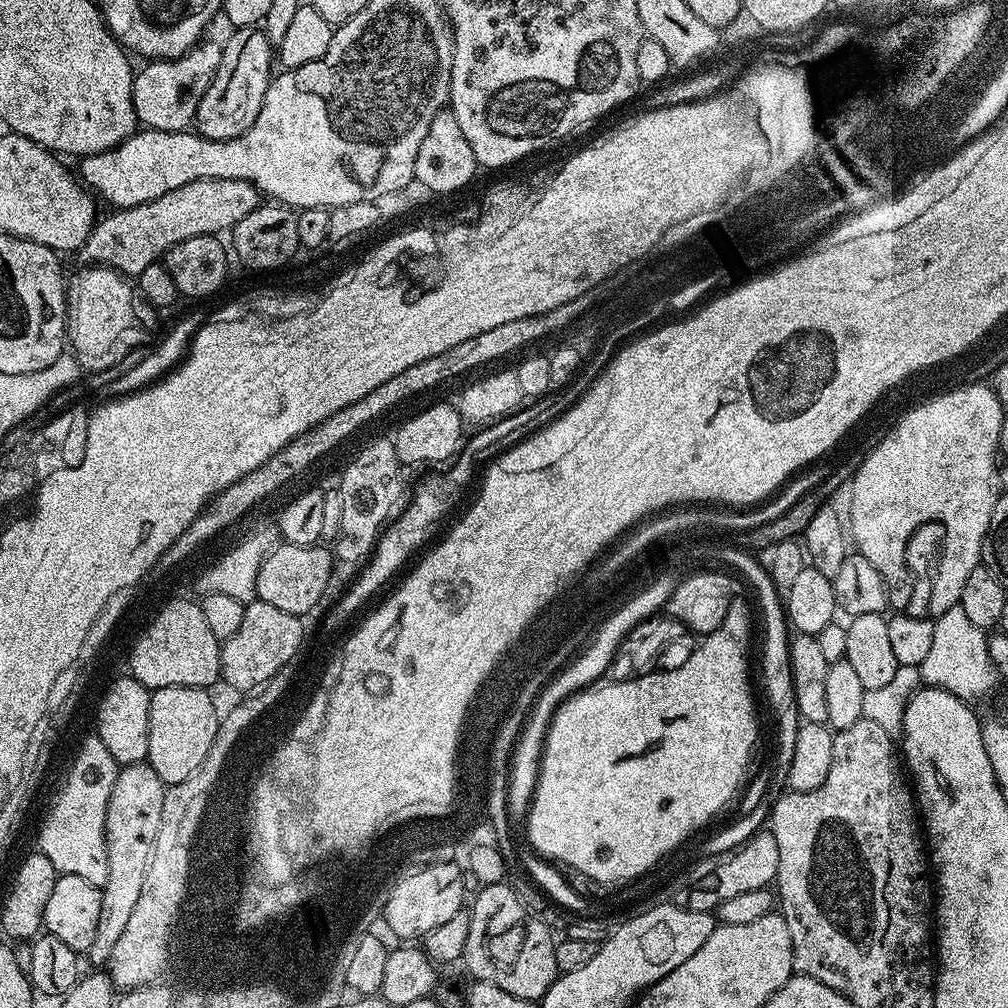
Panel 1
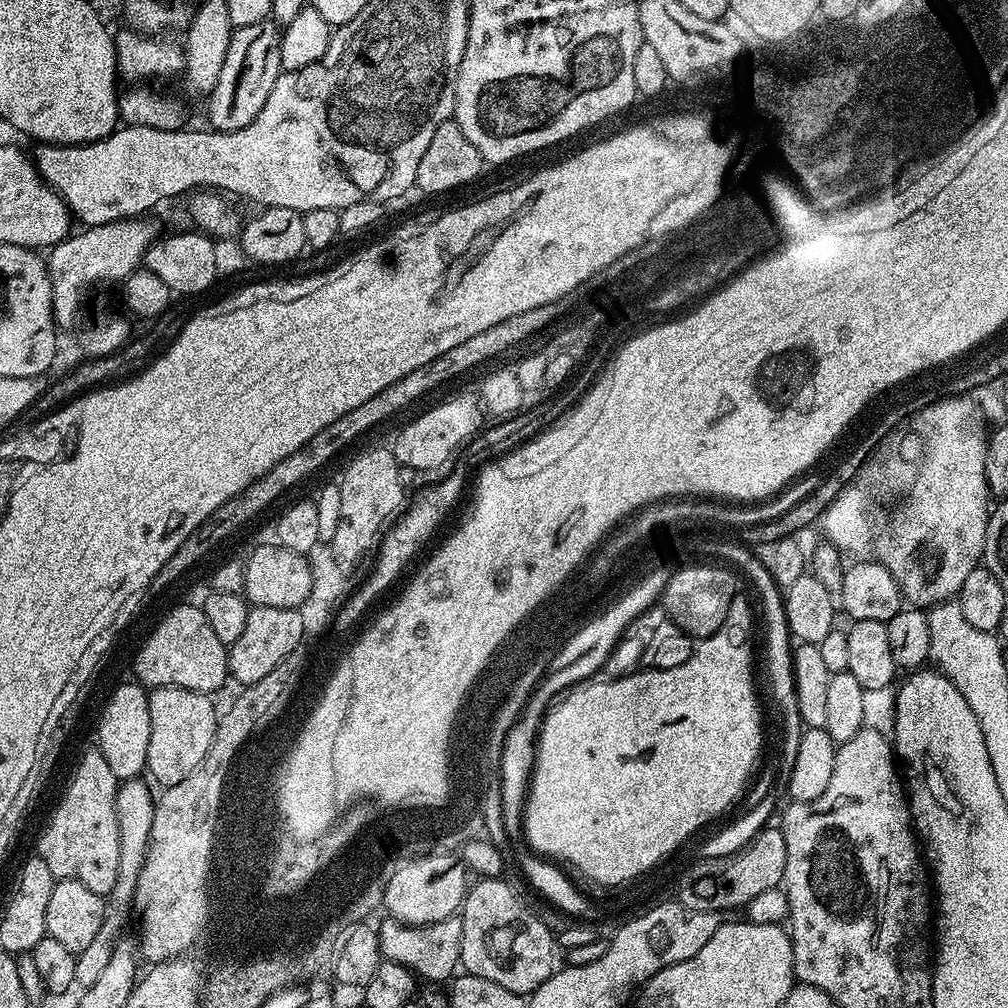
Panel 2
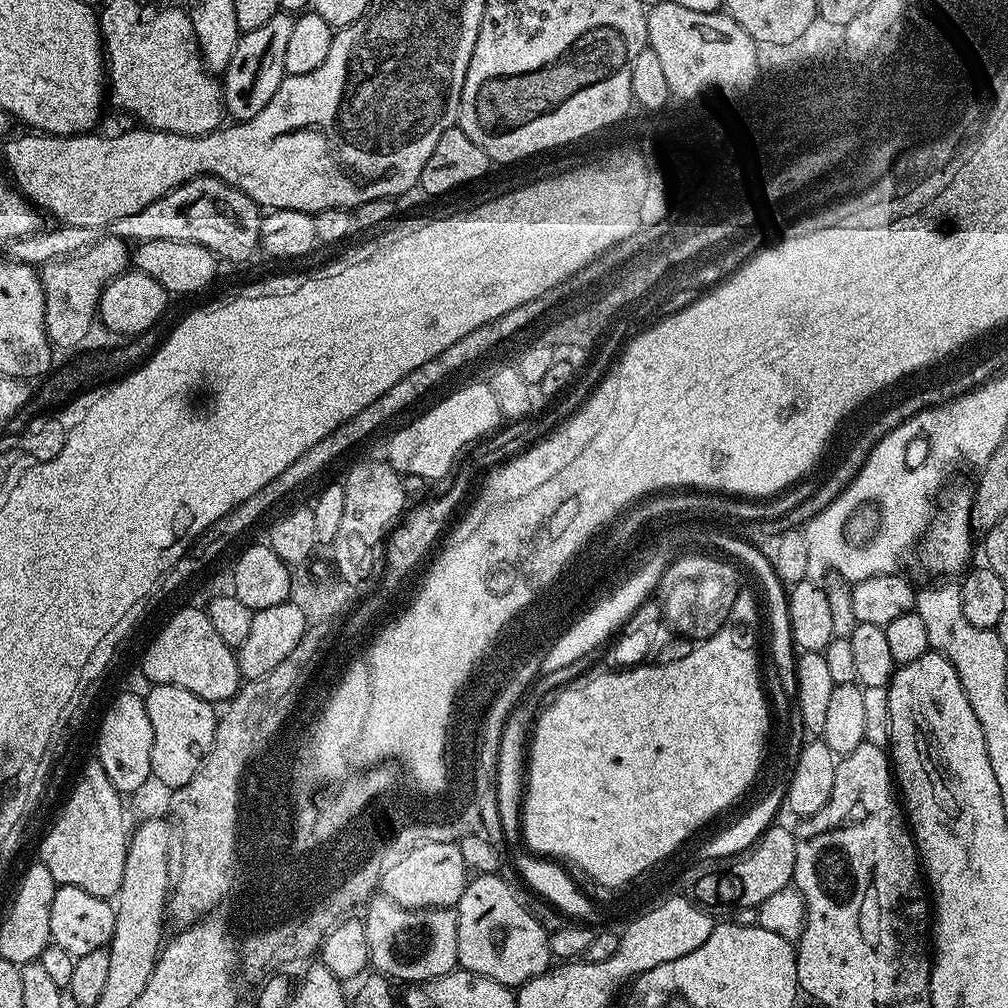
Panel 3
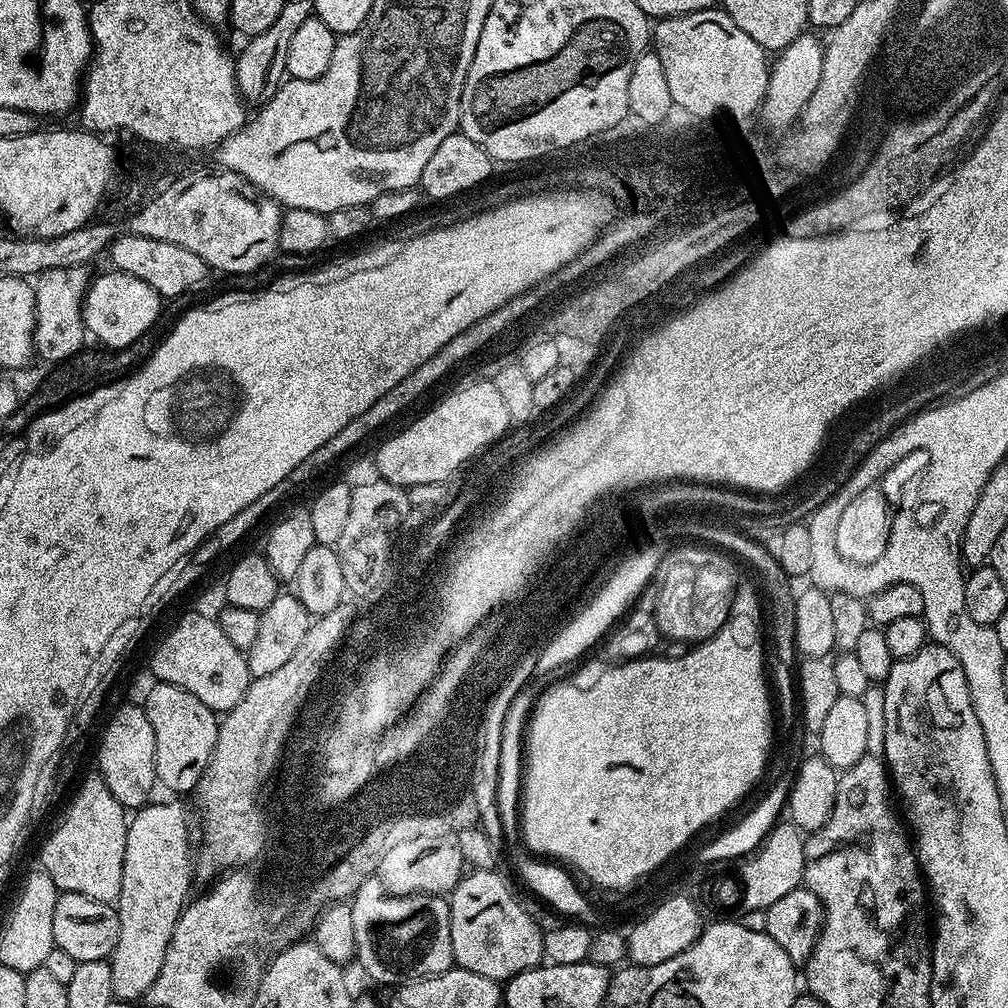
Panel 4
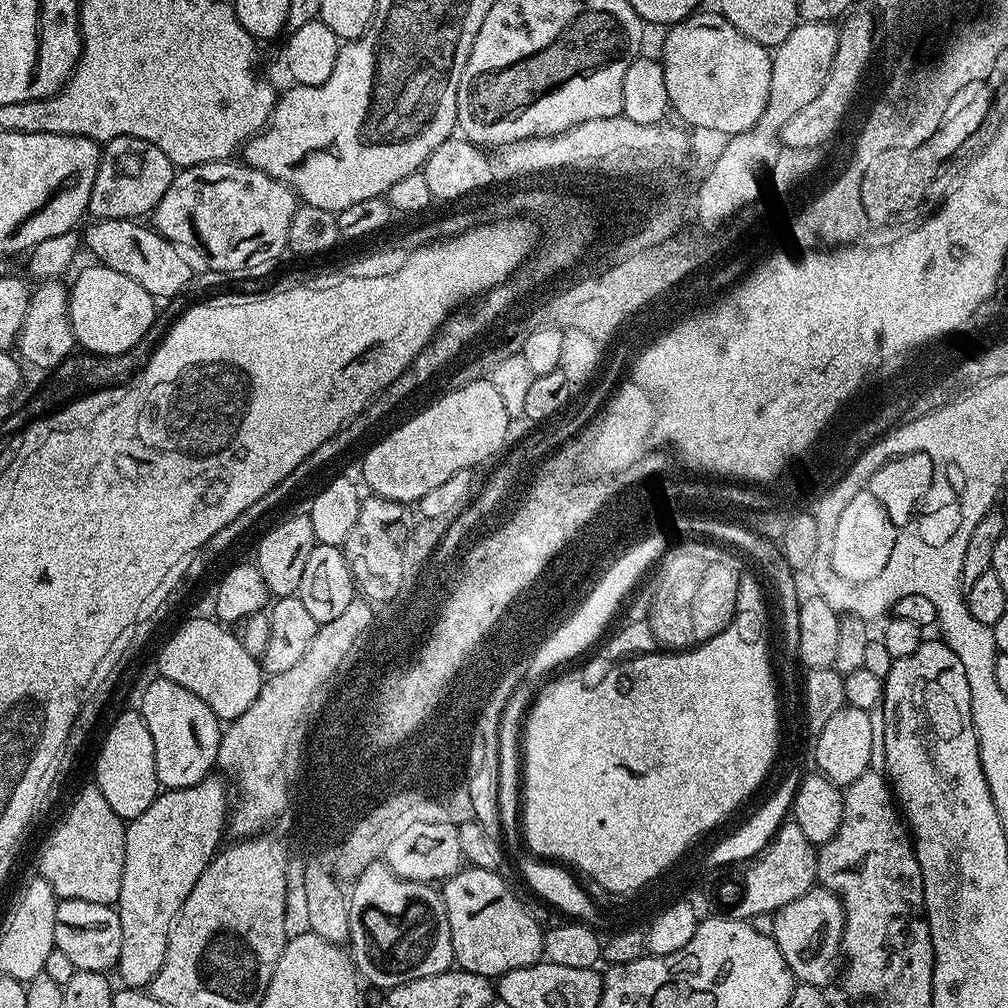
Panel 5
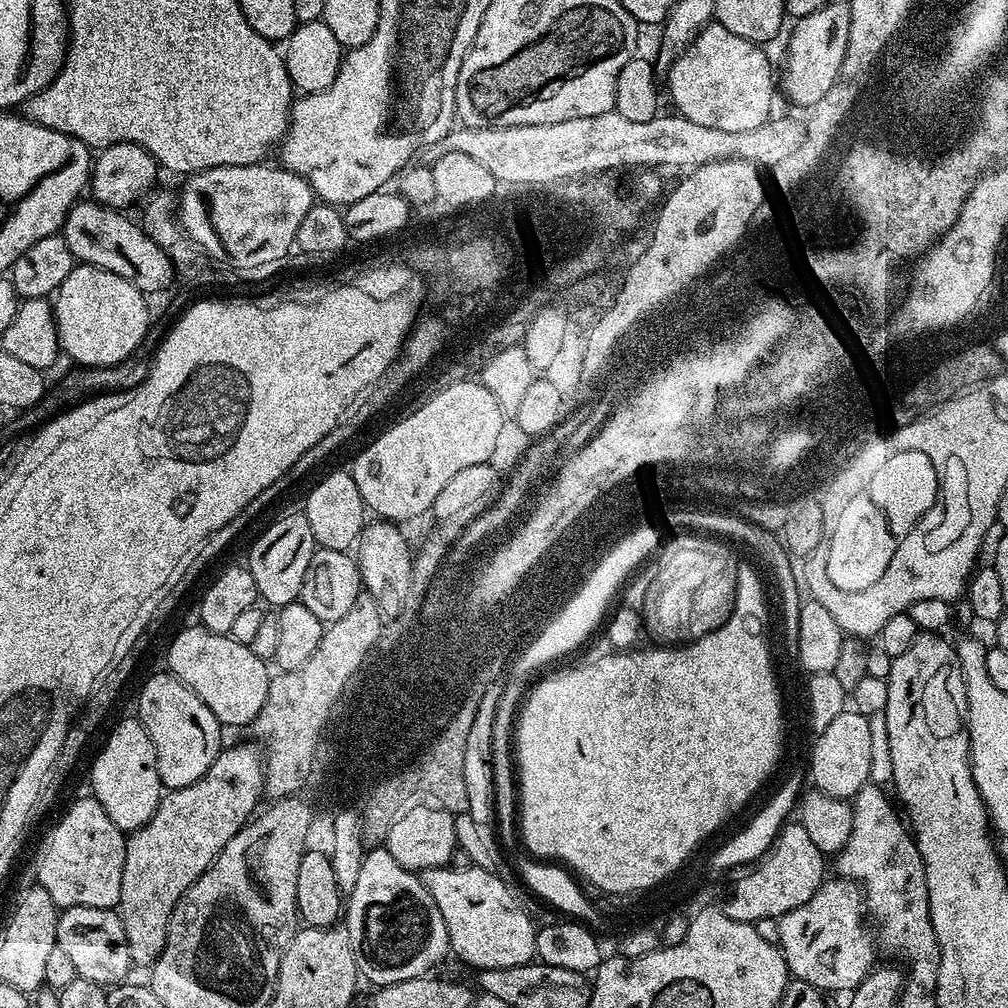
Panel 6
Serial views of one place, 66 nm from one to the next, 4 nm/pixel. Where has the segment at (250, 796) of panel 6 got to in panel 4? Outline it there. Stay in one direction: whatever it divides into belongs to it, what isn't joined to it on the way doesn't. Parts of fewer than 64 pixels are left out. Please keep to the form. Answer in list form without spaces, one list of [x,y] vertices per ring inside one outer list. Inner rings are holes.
[[[149,802],[129,819],[126,834],[126,854],[122,866],[122,890],[116,913],[120,919],[118,942],[114,946],[112,966],[112,995],[117,1001],[141,1000],[148,995],[154,978],[162,970],[174,926],[189,899],[188,891],[194,881],[194,844],[188,841],[188,812],[180,804],[155,804]]]

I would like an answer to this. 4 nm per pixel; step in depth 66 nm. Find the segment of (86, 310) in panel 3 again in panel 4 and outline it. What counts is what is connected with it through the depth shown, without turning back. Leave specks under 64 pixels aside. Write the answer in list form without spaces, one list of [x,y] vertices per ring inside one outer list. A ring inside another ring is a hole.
[[[81,266],[78,268],[47,268],[35,277],[34,287],[36,289],[36,325],[32,328],[32,346],[37,357],[45,360],[48,366],[60,364],[69,359],[85,347],[84,336],[84,294],[90,283],[89,269]]]

